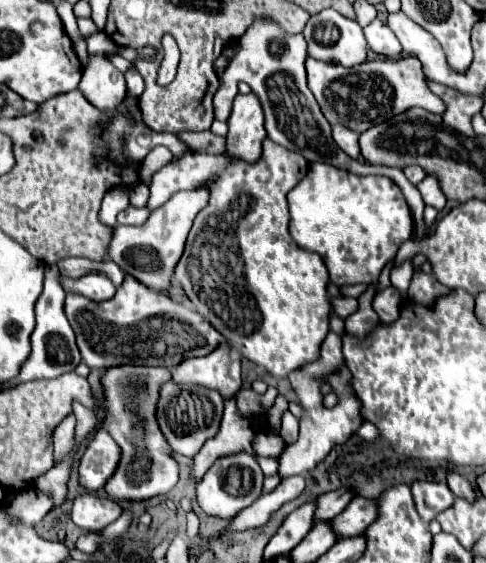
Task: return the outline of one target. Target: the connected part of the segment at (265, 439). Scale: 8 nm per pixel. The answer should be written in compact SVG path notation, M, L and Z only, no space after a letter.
M261 430L261 434L257 434L255 442L253 442L253 450L257 452L257 456L279 456L285 450L285 442L283 438L279 438L279 434L273 434L269 430Z

